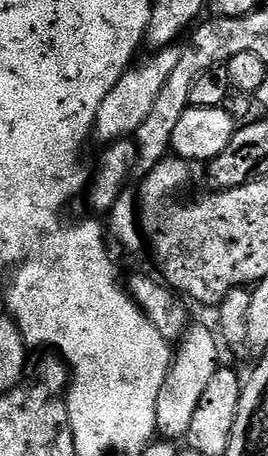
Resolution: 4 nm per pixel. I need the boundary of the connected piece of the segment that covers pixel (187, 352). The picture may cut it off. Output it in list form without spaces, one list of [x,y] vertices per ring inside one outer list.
[[[193,324],[185,332],[172,358],[172,365],[166,375],[166,383],[162,383],[162,391],[158,391],[158,407],[156,408],[156,428],[165,438],[183,438],[187,434],[190,423],[194,420],[194,410],[198,408],[210,378],[216,374],[221,346],[218,337],[204,325]]]

